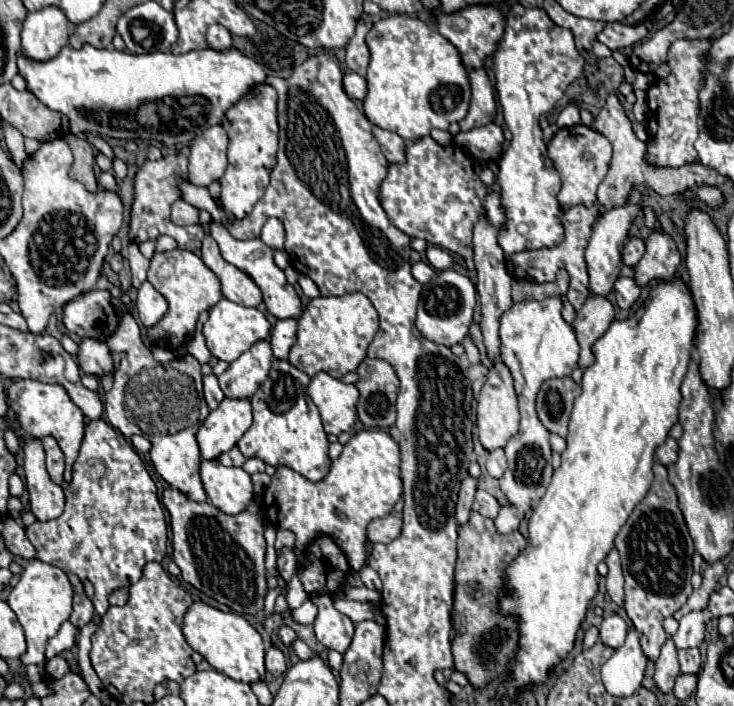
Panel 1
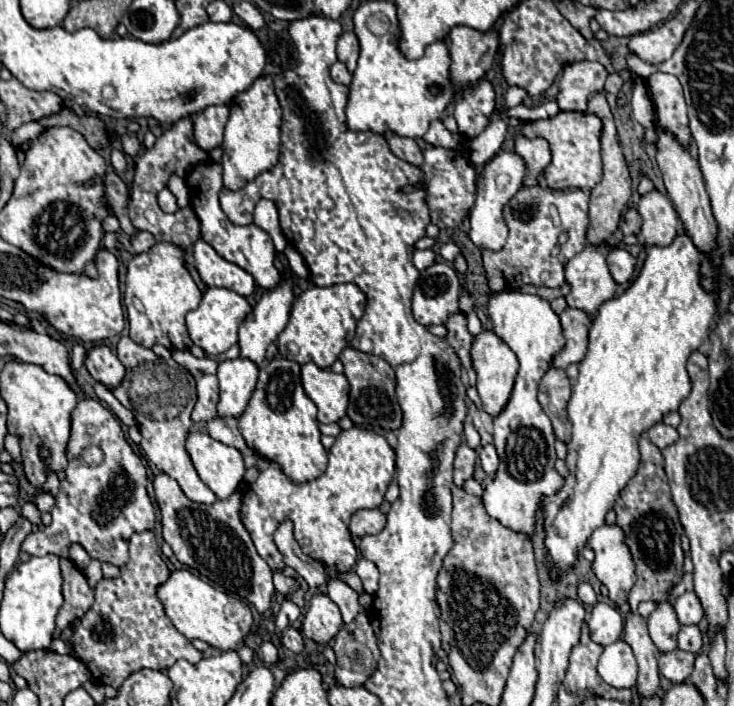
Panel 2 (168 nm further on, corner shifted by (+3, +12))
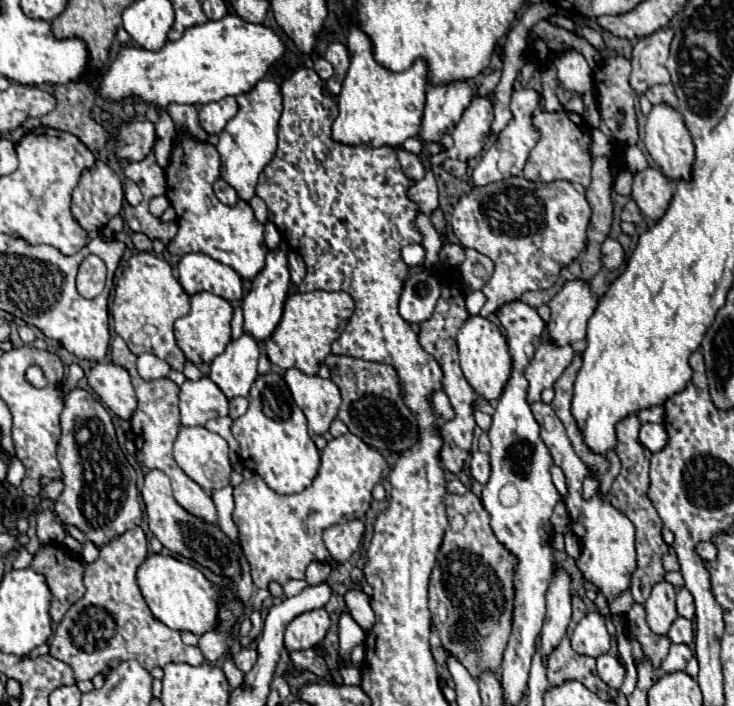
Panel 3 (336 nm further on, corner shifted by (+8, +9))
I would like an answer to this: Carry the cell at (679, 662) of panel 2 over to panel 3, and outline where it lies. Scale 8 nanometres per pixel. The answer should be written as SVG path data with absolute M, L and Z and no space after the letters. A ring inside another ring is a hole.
M680 643L680 645L672 645L668 657L666 657L664 663L662 663L662 671L664 671L664 673L684 671L688 659L692 659L692 657L694 657L694 653L690 651L688 645L684 645L684 643Z

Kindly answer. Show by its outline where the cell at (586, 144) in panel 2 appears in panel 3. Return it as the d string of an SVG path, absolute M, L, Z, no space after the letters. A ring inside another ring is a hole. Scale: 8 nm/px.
M536 109L532 121L536 129L542 133L542 137L536 143L536 147L530 151L530 157L524 165L524 177L534 183L550 183L554 179L566 179L586 189L590 185L590 167L592 167L590 127L586 127L580 115L568 113L568 111L548 113L548 111Z

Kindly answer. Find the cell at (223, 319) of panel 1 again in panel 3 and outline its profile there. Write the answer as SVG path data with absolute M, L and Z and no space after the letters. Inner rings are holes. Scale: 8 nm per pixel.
M196 293L190 297L190 313L180 317L174 325L176 345L182 349L186 359L192 359L192 363L212 363L212 359L224 353L230 343L230 319L232 305L228 301L214 293Z

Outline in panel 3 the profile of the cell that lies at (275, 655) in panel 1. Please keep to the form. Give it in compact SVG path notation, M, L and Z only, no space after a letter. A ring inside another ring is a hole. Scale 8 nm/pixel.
M240 649L232 655L236 667L240 667L242 673L248 673L252 669L252 665L256 663L256 653L252 649Z

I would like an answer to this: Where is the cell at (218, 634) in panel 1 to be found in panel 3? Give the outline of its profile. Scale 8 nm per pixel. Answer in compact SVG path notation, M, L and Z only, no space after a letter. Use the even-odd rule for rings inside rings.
M150 553L138 567L136 581L154 617L166 623L170 629L202 635L216 627L216 613L218 613L216 589L202 575L202 571L192 567L190 563L184 563L170 555L164 557L160 553Z

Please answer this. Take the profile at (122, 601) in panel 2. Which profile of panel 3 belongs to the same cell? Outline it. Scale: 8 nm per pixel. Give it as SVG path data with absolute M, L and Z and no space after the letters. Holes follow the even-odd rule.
M134 527L112 539L112 543L100 547L98 559L86 567L86 593L66 611L50 643L50 655L70 665L76 681L92 679L104 667L114 669L128 659L136 659L146 671L152 671L156 665L164 667L168 663L204 663L204 655L198 647L184 645L180 633L160 623L148 609L136 585L136 569L146 555L146 535L140 527ZM108 609L112 609L112 615Z

